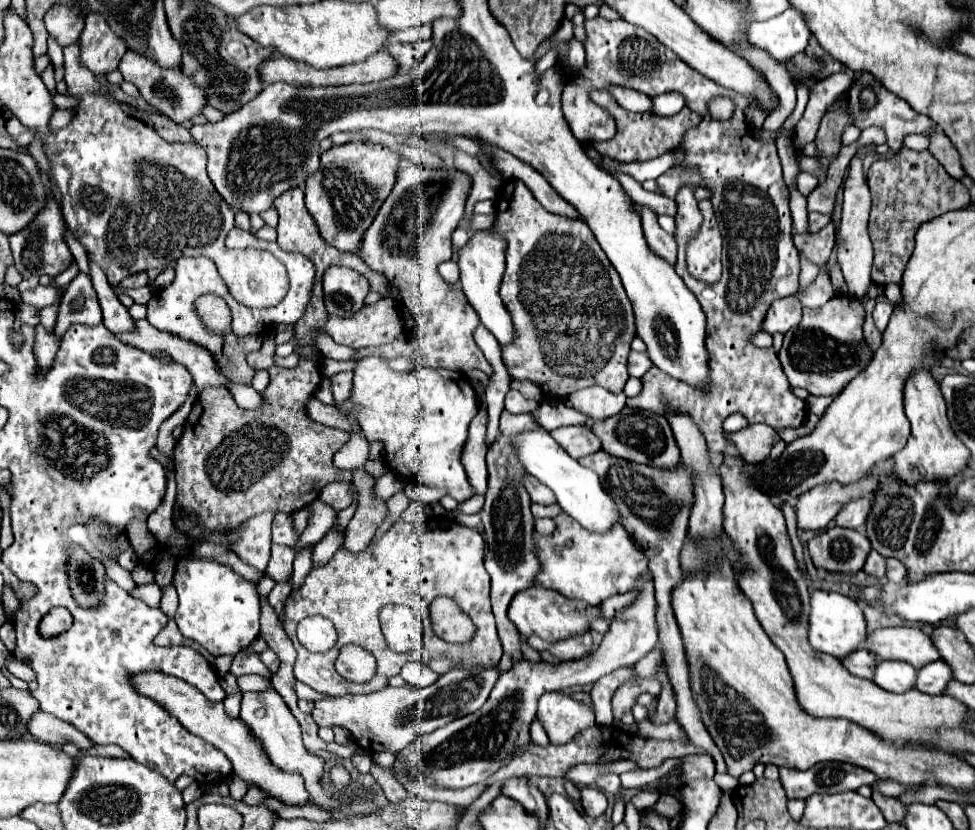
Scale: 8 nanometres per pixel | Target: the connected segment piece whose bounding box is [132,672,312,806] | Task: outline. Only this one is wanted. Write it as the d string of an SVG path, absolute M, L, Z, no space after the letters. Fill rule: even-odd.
M146 672L146 674L140 674L140 676L134 676L132 678L132 684L136 686L138 692L142 692L144 696L150 696L154 698L158 704L162 704L174 718L180 720L180 724L200 736L202 740L210 742L212 746L216 746L218 750L222 750L228 760L232 762L234 766L234 774L238 778L242 778L244 782L248 782L250 786L258 786L262 788L270 798L276 798L280 800L282 804L288 804L288 806L308 806L310 804L310 796L308 796L308 790L306 790L306 784L304 784L304 778L296 772L286 772L286 770L280 770L270 758L268 754L264 752L264 748L260 746L258 738L254 736L254 732L240 720L240 718L232 718L232 716L226 716L226 710L222 706L222 702L210 702L206 700L198 688L190 686L188 682L182 682L178 678L172 678L172 676L166 676L166 674L160 674L160 672Z

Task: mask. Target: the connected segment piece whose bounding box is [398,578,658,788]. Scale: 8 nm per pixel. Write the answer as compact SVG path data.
M648 578L640 584L636 600L614 614L610 628L596 652L586 654L578 660L562 660L558 664L530 662L526 658L520 658L508 672L500 676L494 690L490 692L490 698L478 712L472 712L460 720L452 720L452 724L446 724L444 728L428 734L428 742L422 746L422 750L414 750L404 762L398 760L398 768L410 770L412 776L424 776L424 780L430 780L440 788L468 788L472 784L486 782L502 764L508 764L516 752L532 742L530 724L536 720L538 698L546 690L556 692L572 686L590 686L600 676L610 674L616 668L632 668L640 658L656 648L658 626L654 616L654 582Z

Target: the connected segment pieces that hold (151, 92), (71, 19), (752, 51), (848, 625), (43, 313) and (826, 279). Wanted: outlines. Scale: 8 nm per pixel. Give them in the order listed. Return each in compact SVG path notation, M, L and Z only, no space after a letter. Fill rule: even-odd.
M126 52L120 60L120 68L118 68L124 76L126 82L132 82L142 98L152 104L154 108L158 108L164 116L168 116L170 120L182 124L182 122L188 122L192 116L200 114L202 106L206 104L204 100L204 94L200 92L200 88L196 88L188 76L184 76L182 70L166 70L166 68L160 68L158 64L152 64L150 60L144 60L144 56L138 56L136 52Z
M56 4L56 8L50 8L44 22L48 28L48 34L60 44L68 46L78 40L80 28L84 28L84 20L78 18L80 8L64 8L62 4Z
M728 46L728 48L746 58L752 66L756 66L777 93L779 105L767 116L763 124L763 130L777 131L794 111L797 102L790 70L784 64L776 64L776 60L772 60L766 52L760 52L760 48L740 48L740 46Z
M814 590L810 600L810 626L808 626L808 640L810 646L818 652L832 654L834 658L842 660L848 656L848 652L860 648L866 636L866 620L862 614L862 608L854 598L842 596L838 592L826 592L826 590Z
M54 304L54 306L48 306L48 308L42 308L40 310L40 324L44 326L44 328L48 328L48 332L52 332L54 330L54 324L56 324L56 308L58 308L58 304Z
M822 270L818 274L818 278L808 286L808 288L798 288L796 292L796 298L802 306L820 306L820 304L826 304L832 296L834 296L834 288L830 284L830 276L826 270Z

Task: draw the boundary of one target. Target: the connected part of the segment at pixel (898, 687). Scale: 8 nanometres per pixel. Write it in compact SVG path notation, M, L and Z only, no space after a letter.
M886 660L886 662L876 664L872 682L876 682L884 690L906 692L906 690L914 688L916 668L912 668L910 664L900 664L896 660Z

